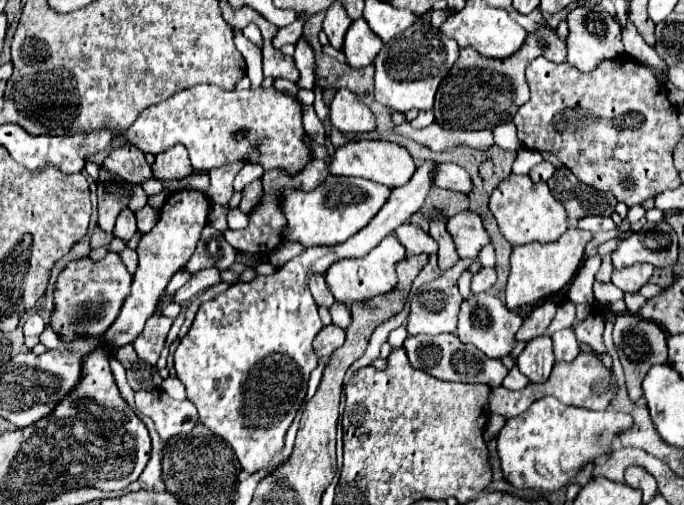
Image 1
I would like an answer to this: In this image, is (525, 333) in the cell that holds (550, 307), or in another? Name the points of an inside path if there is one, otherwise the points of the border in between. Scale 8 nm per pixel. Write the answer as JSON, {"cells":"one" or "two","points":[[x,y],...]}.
{"cells":"one","points":[[538,320]]}

